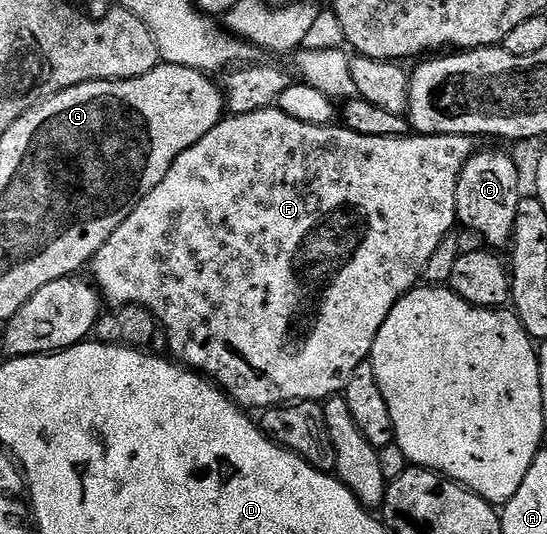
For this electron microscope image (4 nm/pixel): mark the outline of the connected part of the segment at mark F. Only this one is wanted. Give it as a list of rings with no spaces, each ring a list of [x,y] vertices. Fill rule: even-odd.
[[[276,106],[238,116],[226,115],[211,134],[203,134],[195,146],[183,150],[183,154],[175,158],[163,182],[159,182],[159,186],[155,186],[155,190],[151,190],[151,194],[147,194],[135,210],[131,210],[115,234],[103,242],[91,261],[92,283],[97,285],[110,305],[139,304],[151,310],[161,326],[164,343],[169,343],[173,351],[170,352],[172,359],[209,377],[242,409],[264,410],[276,404],[291,404],[294,400],[324,402],[331,396],[344,393],[351,370],[372,357],[379,326],[387,322],[387,314],[391,314],[395,302],[418,287],[427,258],[431,258],[431,254],[435,254],[435,246],[454,231],[458,223],[457,183],[463,166],[473,156],[473,144],[472,136],[410,134],[371,138],[336,123],[301,122]]]

